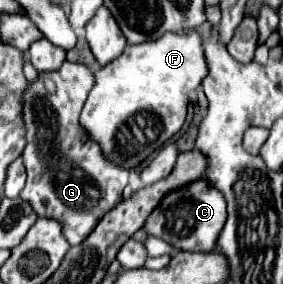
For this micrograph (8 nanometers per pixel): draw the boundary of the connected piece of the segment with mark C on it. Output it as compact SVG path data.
M199 179L165 195L161 205L157 205L157 209L147 217L143 227L149 235L167 241L171 247L179 251L207 253L217 247L217 237L225 227L225 217L227 205L225 197L221 197L221 191L209 185L209 181Z

